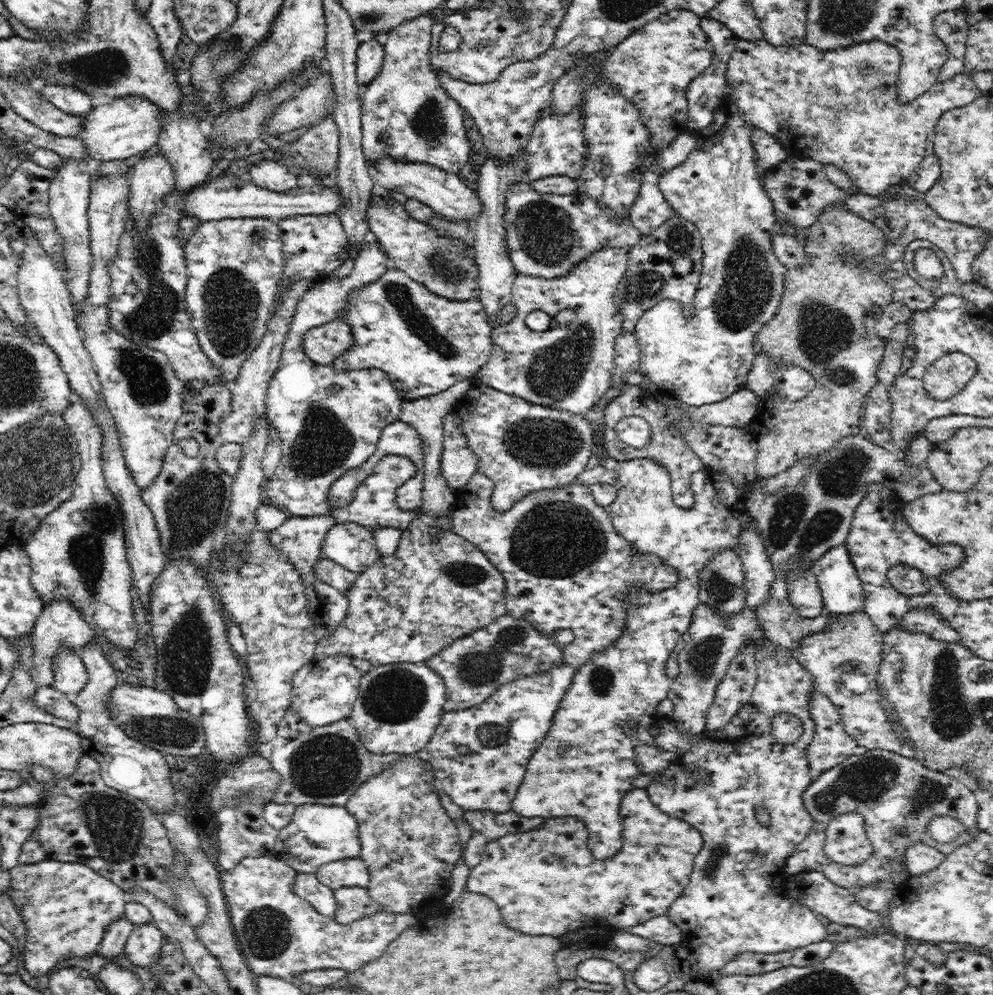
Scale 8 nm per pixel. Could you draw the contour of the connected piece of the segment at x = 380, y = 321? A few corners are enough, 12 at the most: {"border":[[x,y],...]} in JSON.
{"border":[[391,267],[352,291],[335,370],[383,370],[404,401],[492,354],[479,297]]}

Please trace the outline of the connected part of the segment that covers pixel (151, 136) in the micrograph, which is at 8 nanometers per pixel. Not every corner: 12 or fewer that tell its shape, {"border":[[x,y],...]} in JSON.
{"border":[[143,96],[84,117],[92,164],[154,151],[164,122]]}

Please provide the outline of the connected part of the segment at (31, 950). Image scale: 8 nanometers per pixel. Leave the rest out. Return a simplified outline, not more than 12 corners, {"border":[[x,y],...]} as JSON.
{"border":[[89,866],[8,873],[25,968],[97,954],[125,892]]}

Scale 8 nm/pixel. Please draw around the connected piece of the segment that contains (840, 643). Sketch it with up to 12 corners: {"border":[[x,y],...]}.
{"border":[[832,613],[793,655],[867,750],[903,745],[884,710],[883,632]]}

